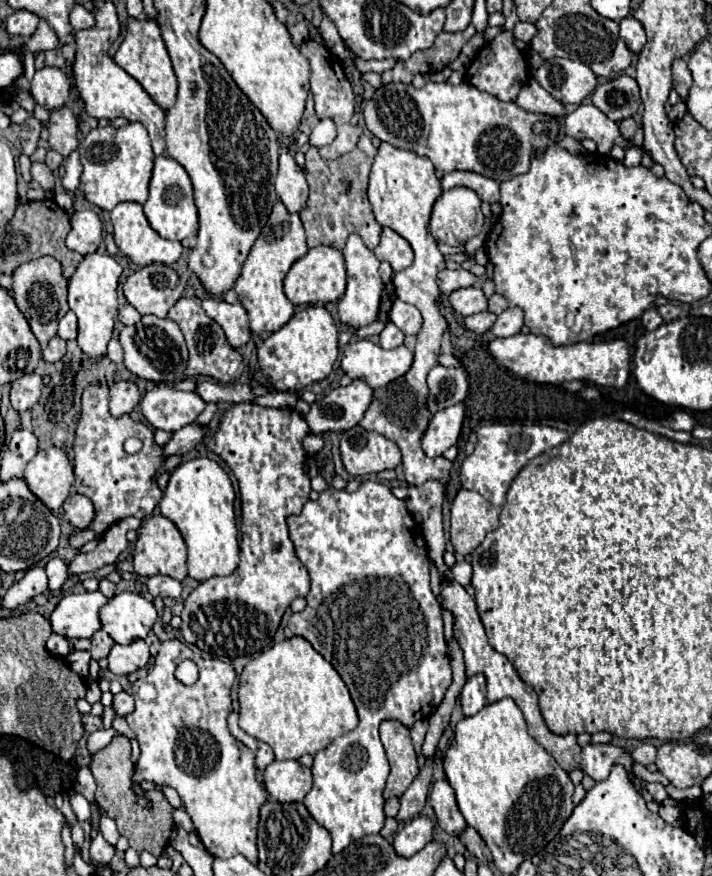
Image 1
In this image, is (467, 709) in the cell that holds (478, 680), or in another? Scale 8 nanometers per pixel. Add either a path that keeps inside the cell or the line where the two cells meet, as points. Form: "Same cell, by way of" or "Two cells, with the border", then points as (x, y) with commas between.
Same cell, by way of (470, 710)

